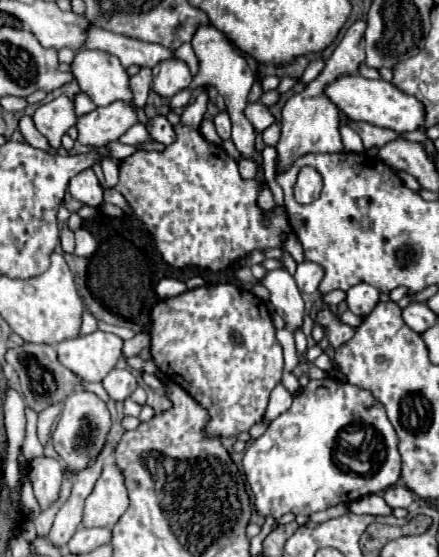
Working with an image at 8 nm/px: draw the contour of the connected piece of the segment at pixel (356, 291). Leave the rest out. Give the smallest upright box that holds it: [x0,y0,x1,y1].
[347,284,379,316]

